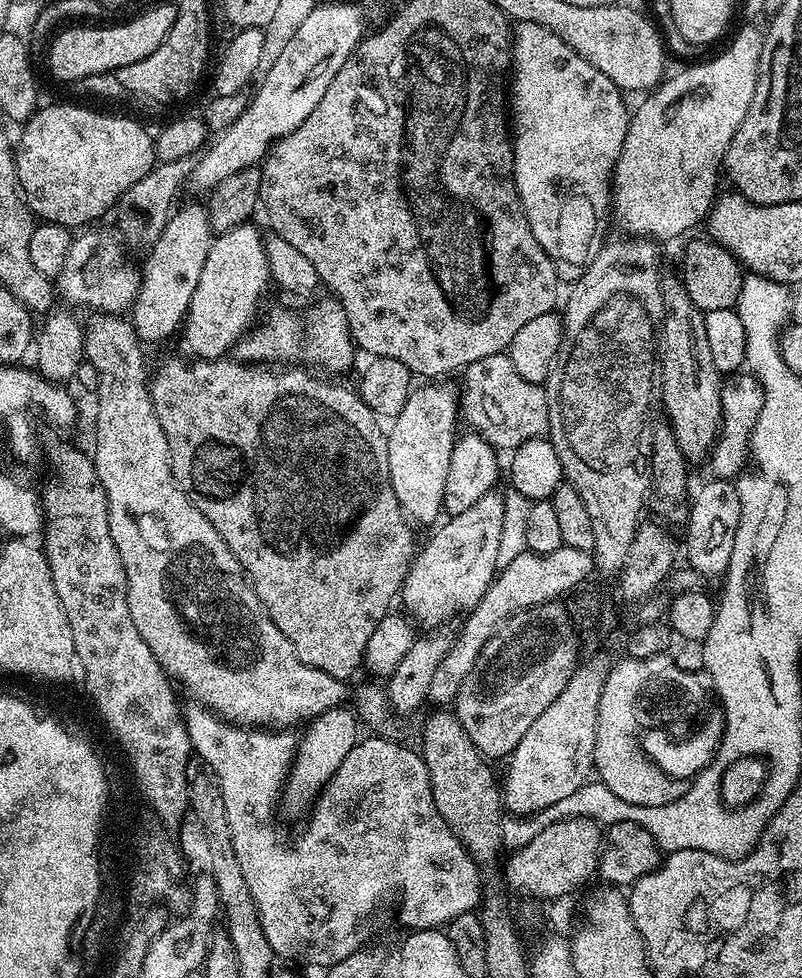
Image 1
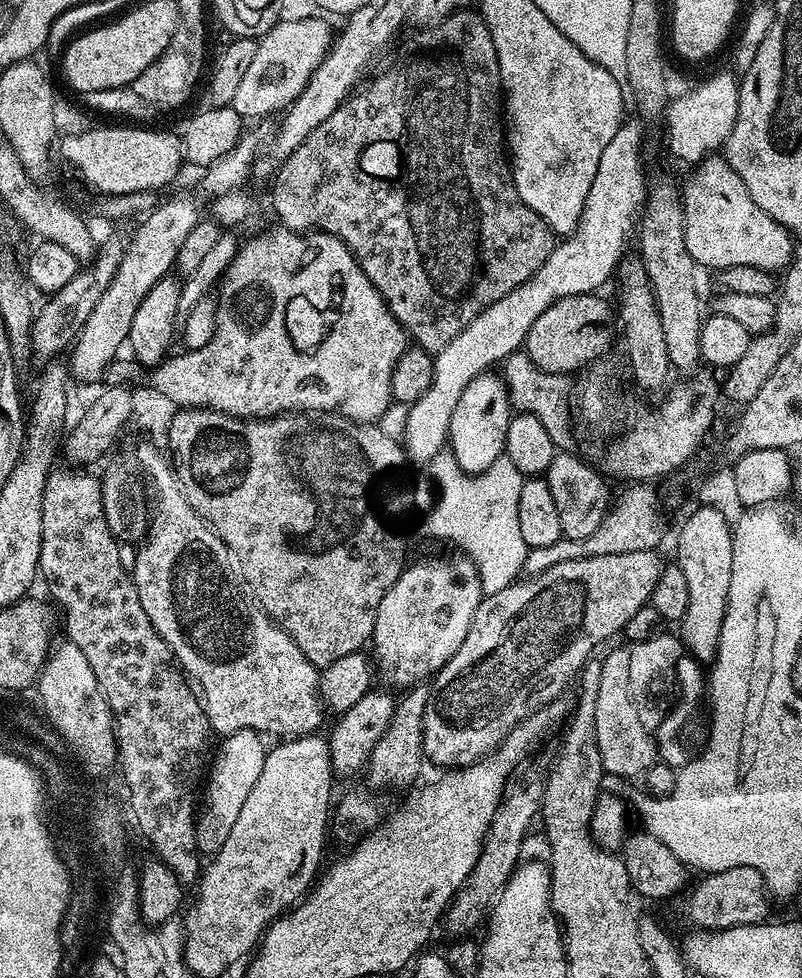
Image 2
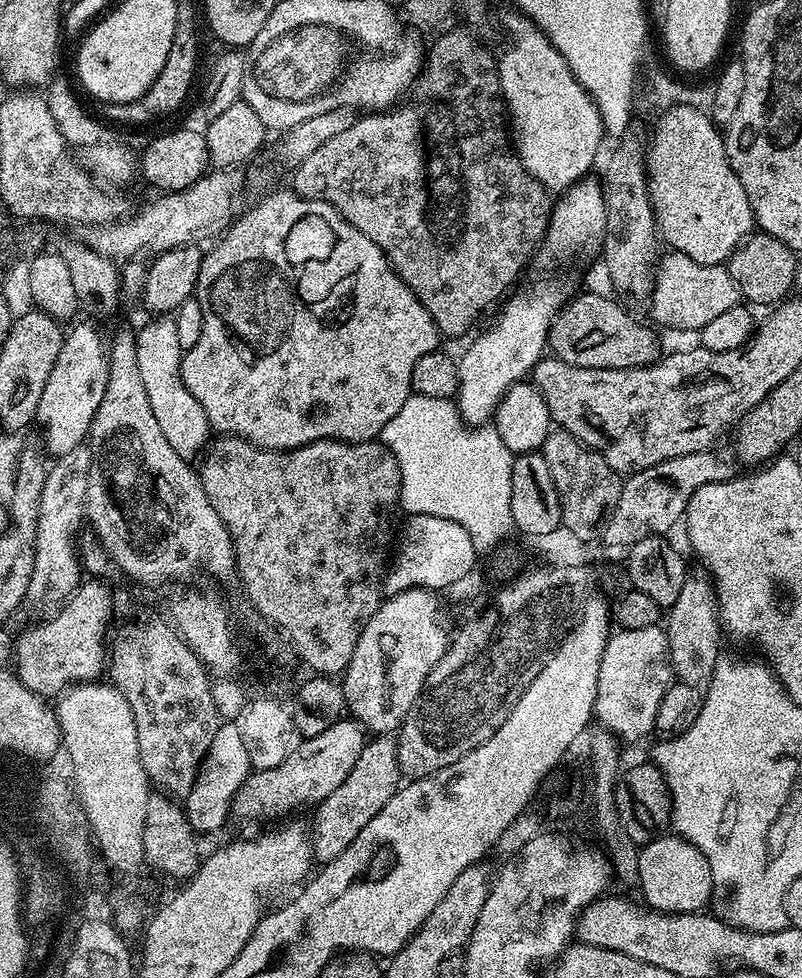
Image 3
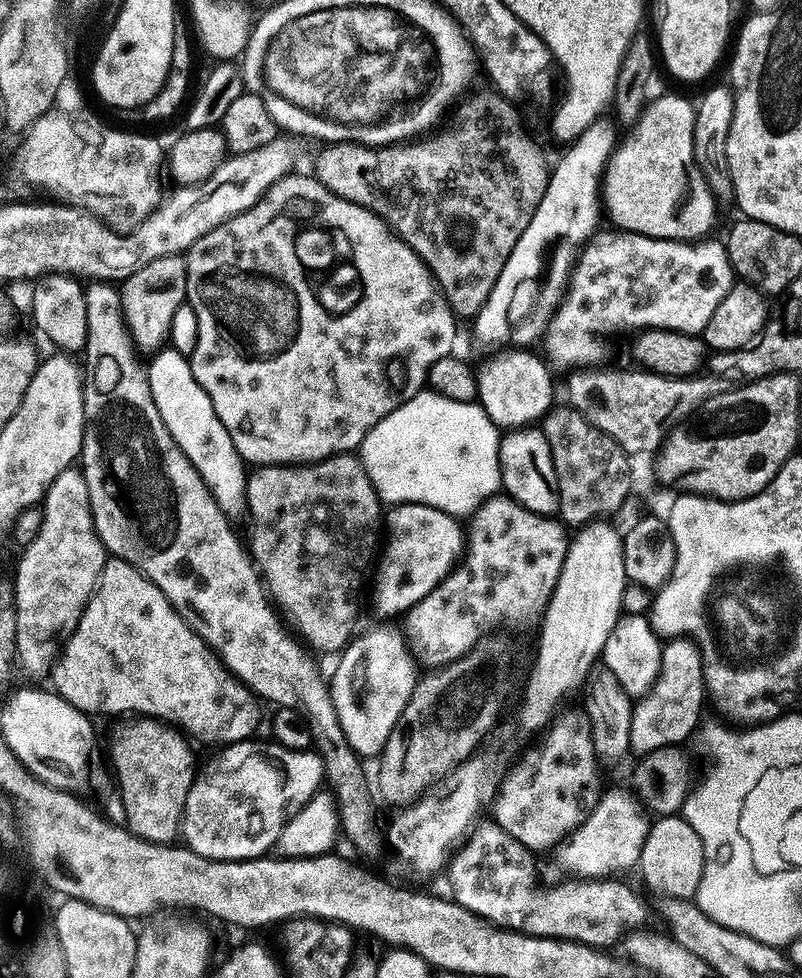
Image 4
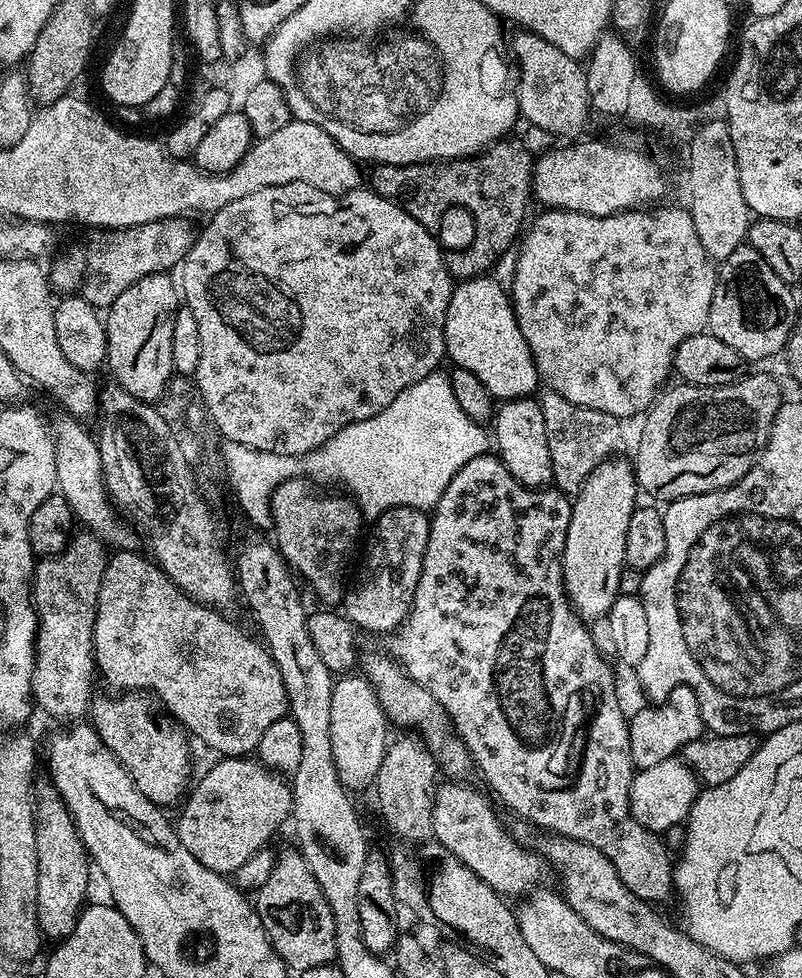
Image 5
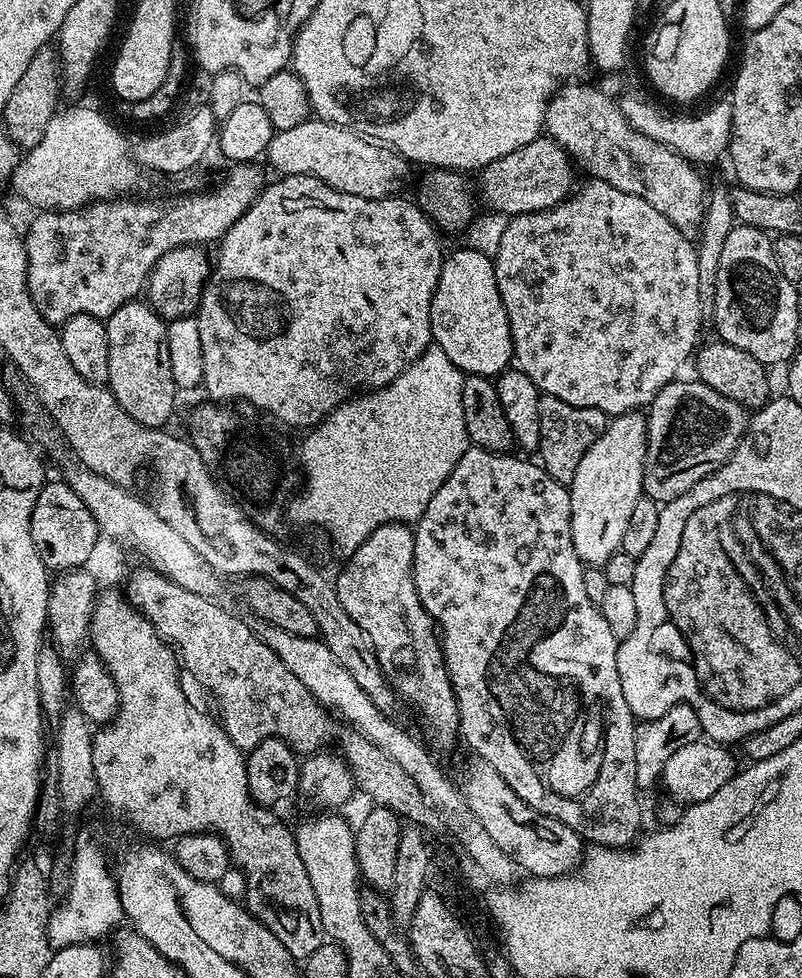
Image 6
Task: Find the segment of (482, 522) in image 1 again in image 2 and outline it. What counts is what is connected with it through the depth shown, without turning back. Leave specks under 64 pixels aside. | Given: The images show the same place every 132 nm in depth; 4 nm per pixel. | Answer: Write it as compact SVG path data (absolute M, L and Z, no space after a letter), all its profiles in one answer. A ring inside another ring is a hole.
M468 554L460 555L452 556L449 560L409 563L398 582L390 586L386 598L382 598L372 631L370 656L379 679L381 676L389 684L385 684L389 689L407 690L435 676L442 666L446 666L446 662L450 662L450 658L454 658L454 654L458 654L458 646L462 646L462 641L466 639L466 630L470 630L470 622L474 622L474 610L478 610L482 593L475 562Z

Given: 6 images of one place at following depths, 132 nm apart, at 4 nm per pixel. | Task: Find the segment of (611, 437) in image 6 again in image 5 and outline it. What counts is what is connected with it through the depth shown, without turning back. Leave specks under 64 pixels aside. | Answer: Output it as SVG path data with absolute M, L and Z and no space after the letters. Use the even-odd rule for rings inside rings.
M613 458L604 460L586 478L582 490L572 500L572 517L566 534L564 547L564 588L568 591L568 601L576 615L585 622L593 622L607 617L610 606L620 595L620 575L625 568L624 551L626 550L626 526L630 526L630 514L637 508L638 485L632 465L626 459Z

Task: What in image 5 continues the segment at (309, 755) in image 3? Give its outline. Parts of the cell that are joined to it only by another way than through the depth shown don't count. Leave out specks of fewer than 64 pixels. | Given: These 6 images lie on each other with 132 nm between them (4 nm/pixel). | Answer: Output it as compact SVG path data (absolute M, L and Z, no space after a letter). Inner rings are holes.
M230 756L217 761L187 793L186 803L179 809L180 821L177 819L174 827L182 846L202 866L233 874L261 851L260 836L268 842L283 824L285 827L292 810L292 789L283 775L273 774L256 758ZM252 808L260 808L260 828L252 817Z

